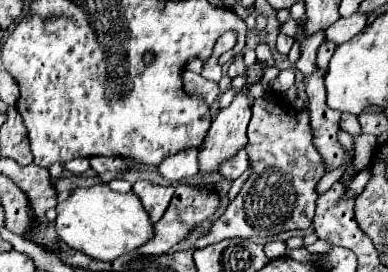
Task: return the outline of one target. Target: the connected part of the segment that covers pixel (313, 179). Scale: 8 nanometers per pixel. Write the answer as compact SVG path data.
M274 90L256 98L252 102L252 118L248 124L246 154L252 168L248 180L232 204L228 204L226 212L212 224L210 232L196 240L194 248L206 248L226 238L266 238L288 230L310 228L318 198L316 184L328 168L312 144L308 112L294 108Z

